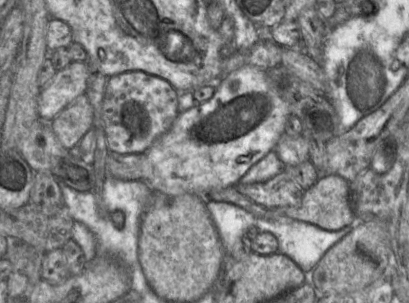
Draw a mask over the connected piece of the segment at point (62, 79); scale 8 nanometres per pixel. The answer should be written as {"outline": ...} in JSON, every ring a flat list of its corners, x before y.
{"outline":[[72,61,64,69,56,71,52,80,40,91,40,118,53,120,74,99,86,93,88,67,87,62]]}

